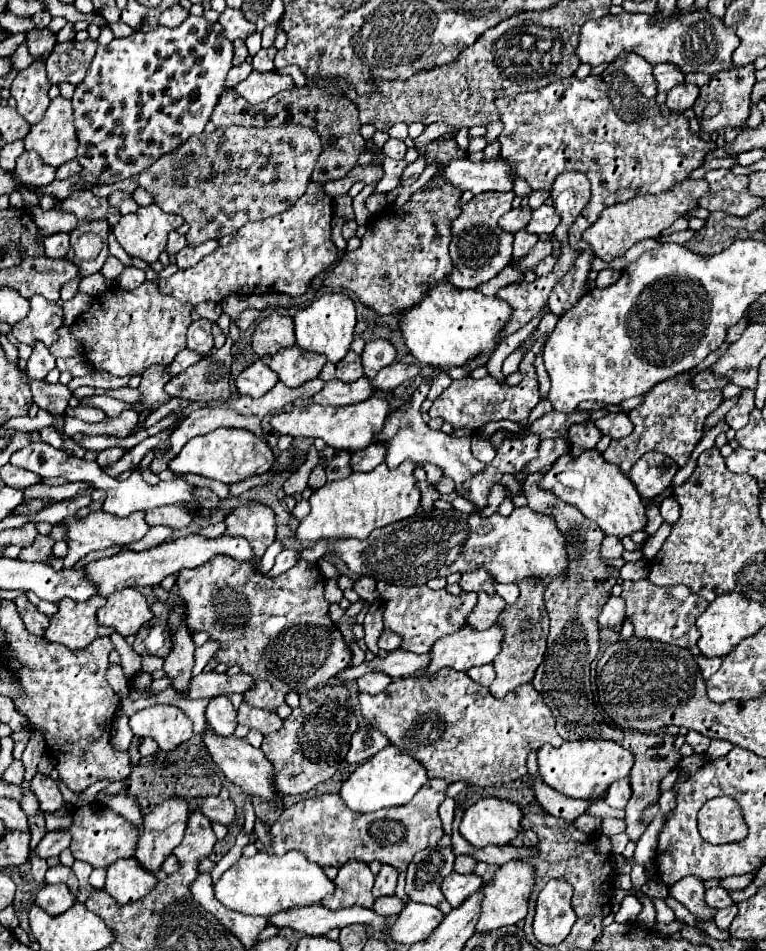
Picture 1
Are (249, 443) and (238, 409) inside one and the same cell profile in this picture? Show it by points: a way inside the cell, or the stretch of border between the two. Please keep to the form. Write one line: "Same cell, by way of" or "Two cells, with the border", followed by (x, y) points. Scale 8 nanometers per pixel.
Two cells, with the border (171, 460), (184, 448), (184, 445), (188, 444), (188, 441), (191, 441), (194, 437), (211, 433), (216, 429), (249, 429), (258, 437), (265, 439)

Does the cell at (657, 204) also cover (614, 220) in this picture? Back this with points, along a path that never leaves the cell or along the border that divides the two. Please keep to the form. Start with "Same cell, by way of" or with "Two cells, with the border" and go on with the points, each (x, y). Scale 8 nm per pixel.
Same cell, by way of (636, 206)

